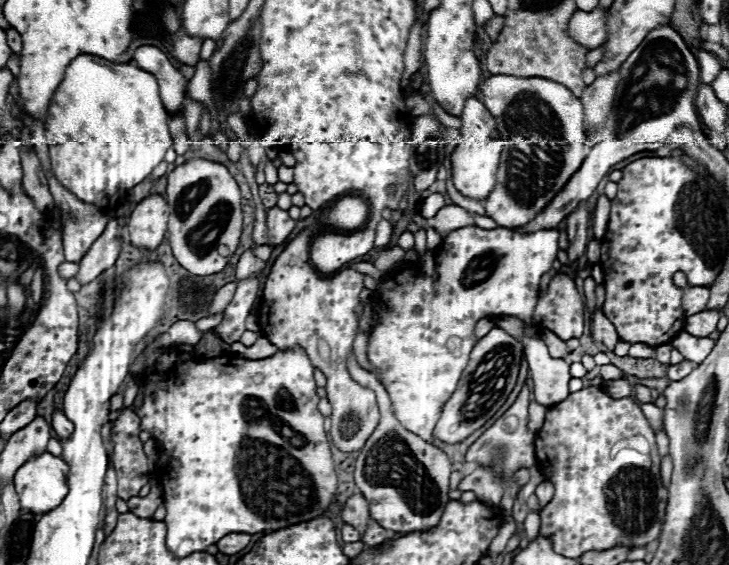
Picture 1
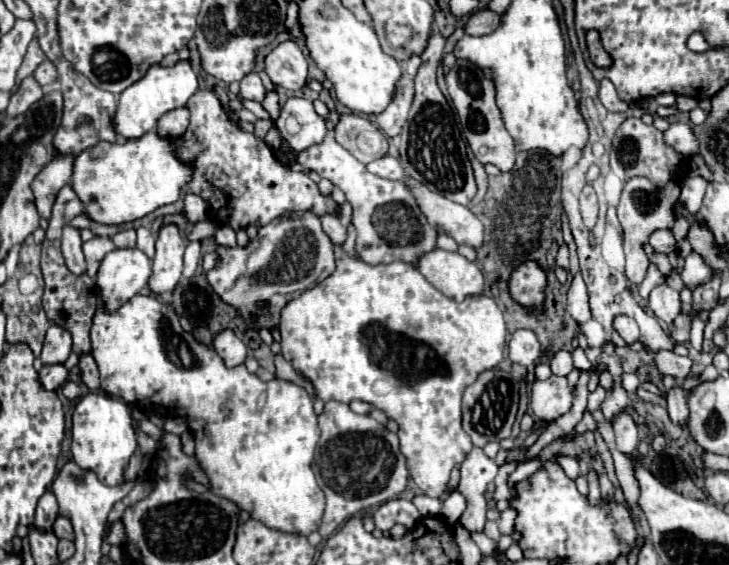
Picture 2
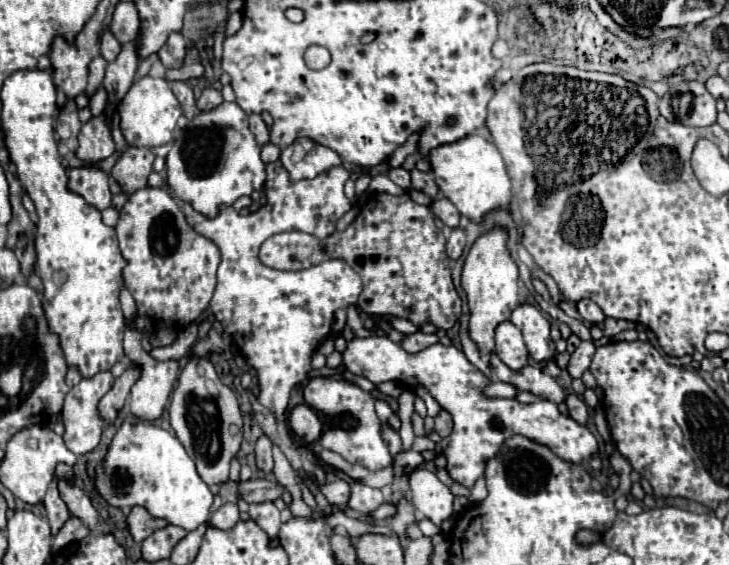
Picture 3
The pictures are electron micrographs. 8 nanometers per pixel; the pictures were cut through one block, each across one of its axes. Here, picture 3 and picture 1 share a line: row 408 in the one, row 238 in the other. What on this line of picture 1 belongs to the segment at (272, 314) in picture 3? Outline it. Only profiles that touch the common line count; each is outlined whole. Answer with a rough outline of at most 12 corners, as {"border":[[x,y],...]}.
{"border":[[274,206],[266,214],[268,246],[286,242],[296,226],[286,210]]}

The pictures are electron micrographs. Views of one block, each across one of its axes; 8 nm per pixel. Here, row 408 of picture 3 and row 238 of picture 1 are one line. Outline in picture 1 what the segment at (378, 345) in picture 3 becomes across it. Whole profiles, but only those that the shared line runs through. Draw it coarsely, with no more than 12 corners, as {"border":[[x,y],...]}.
{"border":[[466,226],[382,282],[368,360],[422,440],[484,316],[532,314],[558,228]]}

